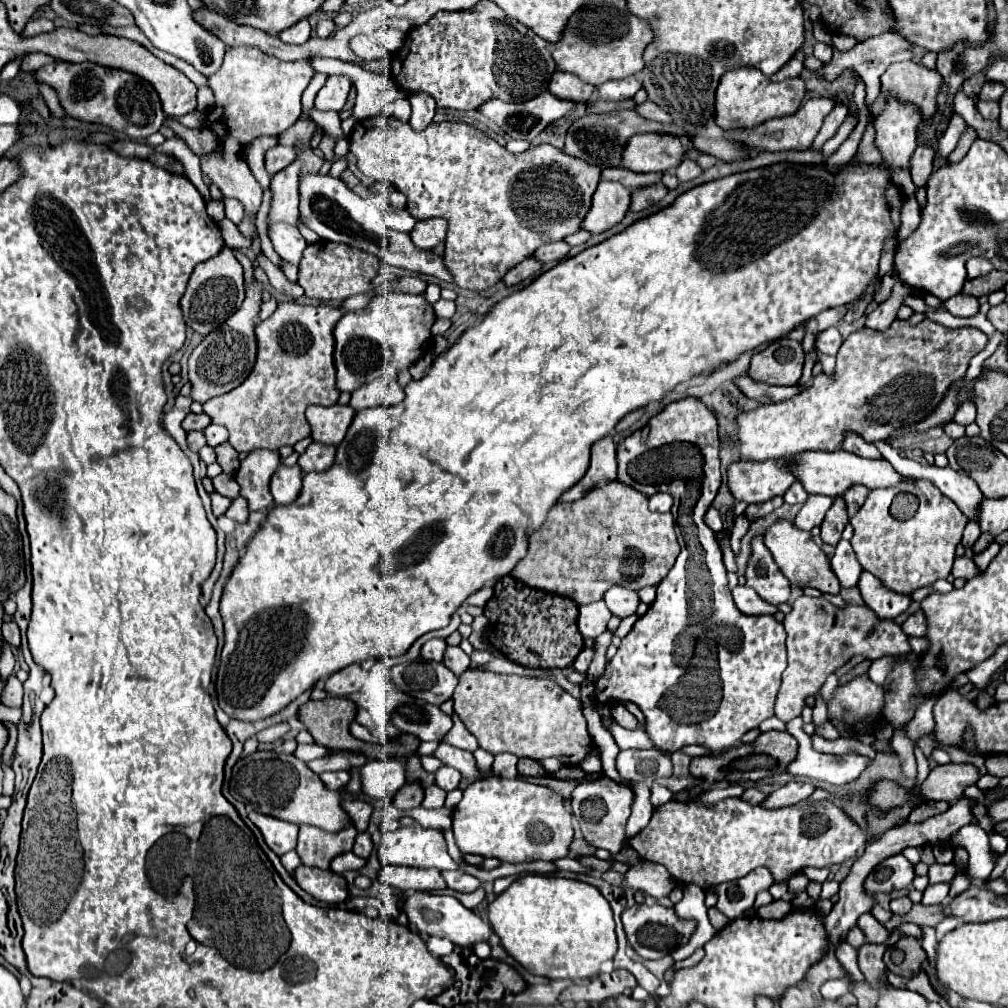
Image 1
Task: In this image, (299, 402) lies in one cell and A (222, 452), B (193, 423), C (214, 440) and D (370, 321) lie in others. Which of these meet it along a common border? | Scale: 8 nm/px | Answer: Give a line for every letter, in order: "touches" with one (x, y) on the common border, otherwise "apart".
A: touches (233, 446)
B: touches (208, 416)
C: touches (224, 426)
D: touches (333, 352)

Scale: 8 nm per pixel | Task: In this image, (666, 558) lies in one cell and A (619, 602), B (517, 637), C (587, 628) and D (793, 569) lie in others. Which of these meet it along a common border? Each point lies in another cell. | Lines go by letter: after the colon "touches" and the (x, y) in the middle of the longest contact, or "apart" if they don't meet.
A: touches (619, 585)
B: touches (544, 589)
C: touches (591, 602)
D: apart

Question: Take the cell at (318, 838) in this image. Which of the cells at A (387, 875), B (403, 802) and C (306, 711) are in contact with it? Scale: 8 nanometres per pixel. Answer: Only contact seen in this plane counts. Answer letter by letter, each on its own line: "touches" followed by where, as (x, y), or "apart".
A: apart
B: apart
C: apart

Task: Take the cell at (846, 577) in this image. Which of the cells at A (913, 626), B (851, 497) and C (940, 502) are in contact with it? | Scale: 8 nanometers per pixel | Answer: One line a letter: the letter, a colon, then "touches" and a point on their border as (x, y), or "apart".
A: apart
B: apart
C: touches (856, 555)

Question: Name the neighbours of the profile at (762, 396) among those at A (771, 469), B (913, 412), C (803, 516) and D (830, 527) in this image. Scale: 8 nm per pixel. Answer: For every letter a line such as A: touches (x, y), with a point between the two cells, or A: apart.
A: apart
B: touches (783, 400)
C: apart
D: apart

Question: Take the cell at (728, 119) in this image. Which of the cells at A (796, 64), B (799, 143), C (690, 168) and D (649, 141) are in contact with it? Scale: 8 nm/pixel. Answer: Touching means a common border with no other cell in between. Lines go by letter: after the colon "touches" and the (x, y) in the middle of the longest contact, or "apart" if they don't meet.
A: touches (782, 79)
B: touches (765, 121)
C: apart
D: apart

